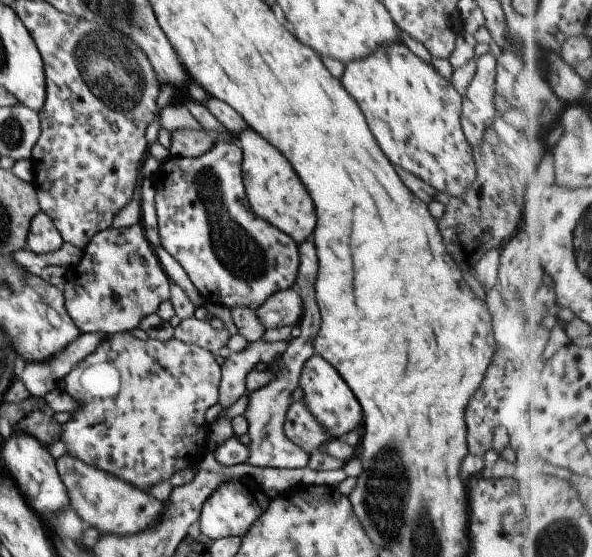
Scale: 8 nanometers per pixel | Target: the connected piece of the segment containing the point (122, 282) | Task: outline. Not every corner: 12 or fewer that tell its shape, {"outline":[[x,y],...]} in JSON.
{"outline":[[141,223],[99,231],[65,270],[82,334],[130,332],[169,301]]}

